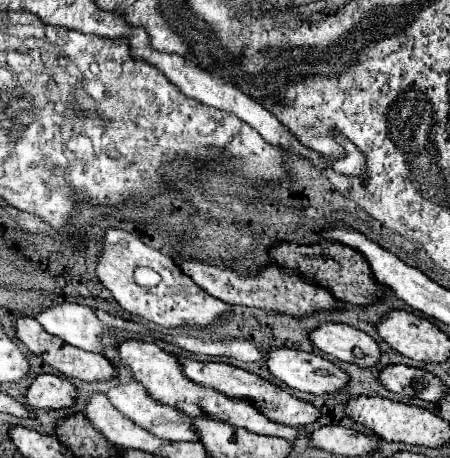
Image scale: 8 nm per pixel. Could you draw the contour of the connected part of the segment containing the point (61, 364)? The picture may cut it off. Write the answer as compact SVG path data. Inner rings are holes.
M18 318L16 322L16 330L18 330L18 338L28 346L28 350L36 356L40 356L46 364L50 364L52 368L56 368L60 374L68 376L68 378L78 378L78 380L86 380L86 382L104 382L104 380L112 380L118 376L116 366L104 356L104 354L94 354L94 352L84 352L80 348L74 348L70 344L64 344L64 340L44 332L44 328L40 326L38 320L34 318Z

